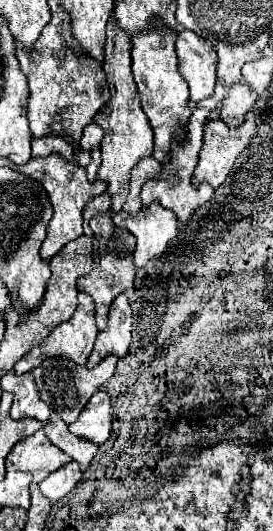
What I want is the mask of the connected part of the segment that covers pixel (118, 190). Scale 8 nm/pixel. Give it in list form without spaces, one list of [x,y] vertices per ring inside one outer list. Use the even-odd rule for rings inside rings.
[[[113,16],[107,26],[107,42],[105,42],[105,62],[103,72],[107,76],[107,84],[111,88],[111,98],[107,104],[107,110],[99,116],[95,116],[95,124],[101,124],[107,132],[105,142],[101,144],[101,168],[97,172],[97,178],[107,182],[107,192],[111,196],[111,212],[121,212],[127,194],[129,194],[129,174],[135,168],[135,164],[141,158],[149,158],[153,150],[153,130],[141,110],[141,104],[137,102],[137,88],[131,74],[131,42],[129,34],[123,32]]]

